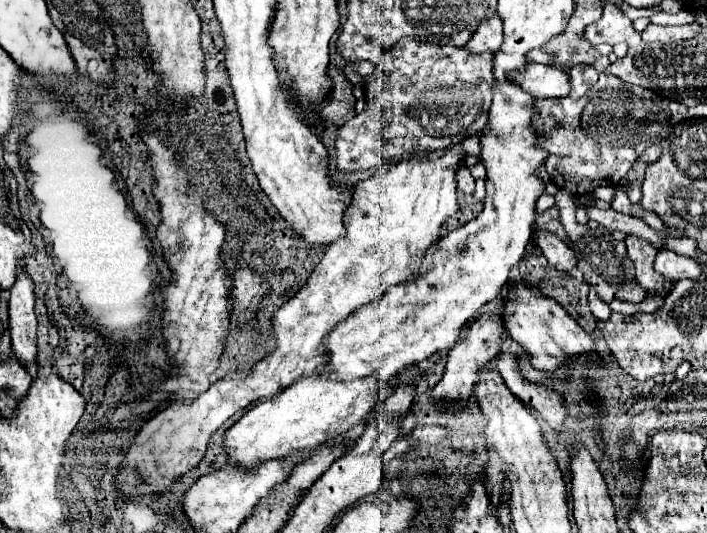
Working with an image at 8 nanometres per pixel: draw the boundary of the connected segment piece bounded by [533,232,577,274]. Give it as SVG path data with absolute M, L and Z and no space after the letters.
M537 232L537 234L533 234L533 242L541 248L541 252L557 268L559 274L569 274L573 268L577 268L575 252L555 234Z

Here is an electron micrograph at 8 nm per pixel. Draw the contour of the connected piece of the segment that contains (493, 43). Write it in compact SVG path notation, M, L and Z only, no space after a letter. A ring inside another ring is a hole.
M491 16L487 22L483 22L471 36L471 40L467 42L467 50L477 54L477 52L485 52L485 50L497 50L501 46L503 40L503 32L501 32L501 18L499 16Z

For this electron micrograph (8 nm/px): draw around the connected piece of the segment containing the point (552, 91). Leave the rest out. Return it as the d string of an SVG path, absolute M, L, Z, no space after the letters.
M531 64L525 76L517 76L521 80L521 88L533 92L537 98L565 98L571 92L569 74L561 72L553 66Z

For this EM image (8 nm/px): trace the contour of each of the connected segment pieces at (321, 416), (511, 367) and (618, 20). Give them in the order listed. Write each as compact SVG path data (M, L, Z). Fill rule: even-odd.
M303 376L273 398L253 406L227 432L223 446L229 452L229 462L239 466L255 466L269 458L281 458L289 452L317 448L323 442L339 440L359 424L367 424L375 408L387 400L395 384L387 386L375 376L357 380L331 380L329 376Z
M501 354L497 358L497 370L501 372L507 388L519 396L523 402L531 404L543 418L543 422L553 428L553 430L561 430L563 426L563 416L565 416L565 406L561 400L561 394L543 388L543 386L535 386L527 380L523 380L523 376L517 370L517 362L515 356L511 354Z
M605 4L603 16L595 24L589 24L589 28L583 30L583 38L591 44L603 44L603 42L639 44L641 42L641 36L639 32L633 30L631 20L611 4Z

